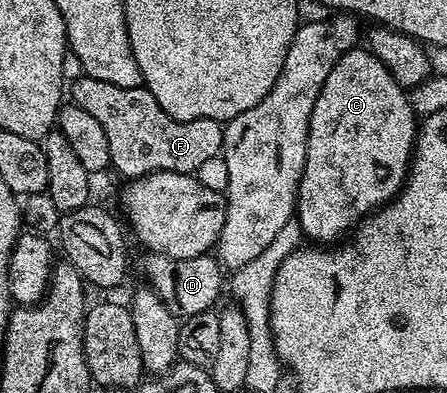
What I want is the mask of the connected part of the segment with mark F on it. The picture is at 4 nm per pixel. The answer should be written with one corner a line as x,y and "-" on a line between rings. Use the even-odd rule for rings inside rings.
90,75
71,83
72,102
79,104
107,133
107,145
111,145
111,167
125,175
126,180
138,179
156,171
174,171
191,175
197,172
203,161
220,155
223,145
224,126
216,119
196,119
179,121
171,117
155,101
155,97
145,86
120,87
107,85

